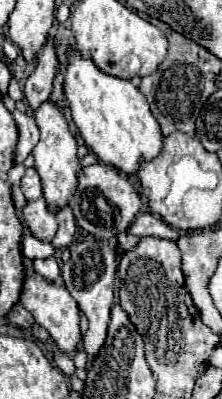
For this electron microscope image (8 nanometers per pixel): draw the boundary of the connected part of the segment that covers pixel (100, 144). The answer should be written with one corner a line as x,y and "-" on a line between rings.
67,47
67,67
65,67
65,97
69,101
73,123
85,139
85,145
95,153
105,165
113,165
121,173
133,175
139,169
141,159
153,159
161,153
163,135
159,123
149,111
145,95
129,81
115,75
107,75
95,67
91,57
83,57
77,47

